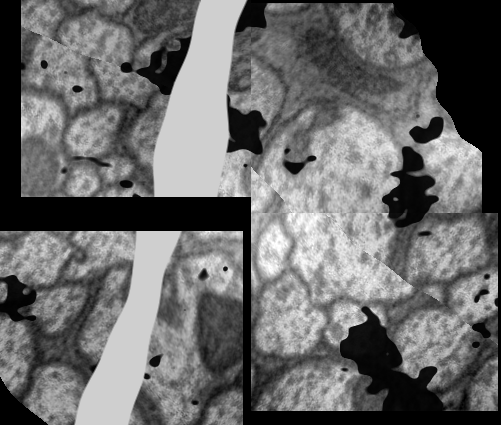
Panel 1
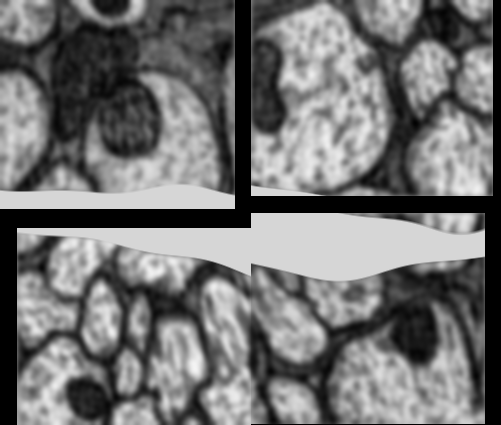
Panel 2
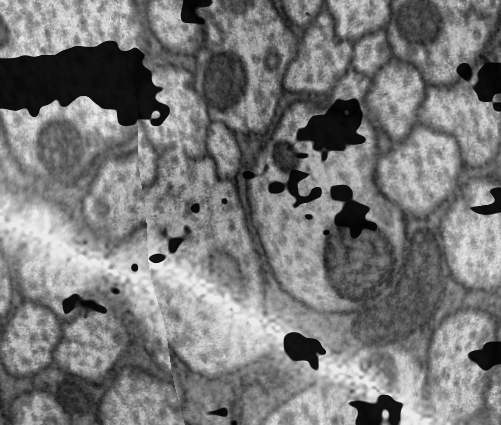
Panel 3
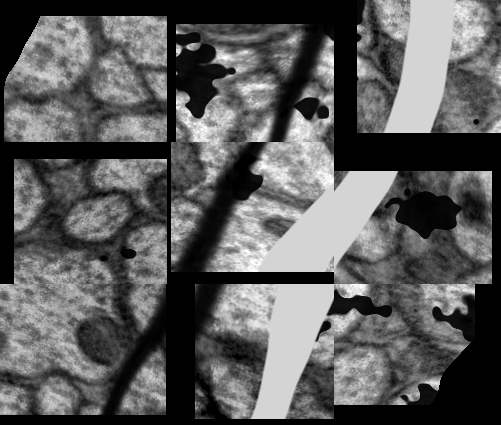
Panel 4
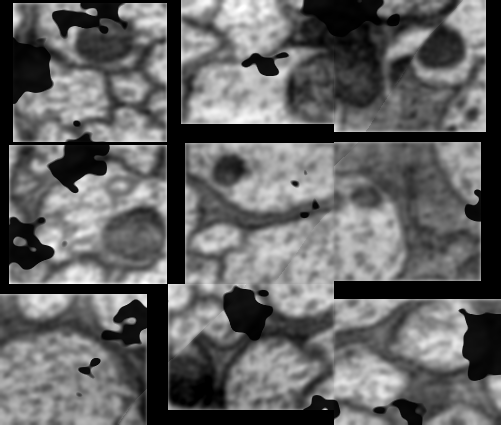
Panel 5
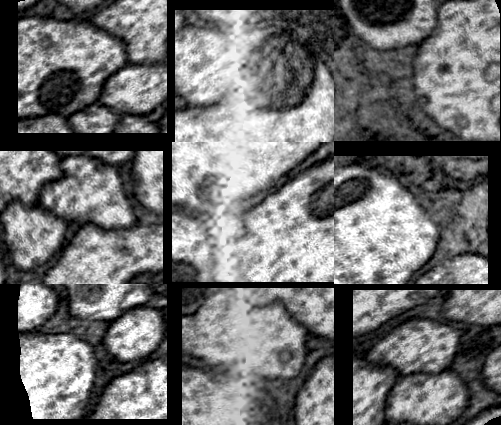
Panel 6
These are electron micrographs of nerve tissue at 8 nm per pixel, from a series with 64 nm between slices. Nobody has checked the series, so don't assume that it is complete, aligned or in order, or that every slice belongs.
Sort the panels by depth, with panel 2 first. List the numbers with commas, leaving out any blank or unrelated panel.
2, 6, 3, 5, 1, 4

